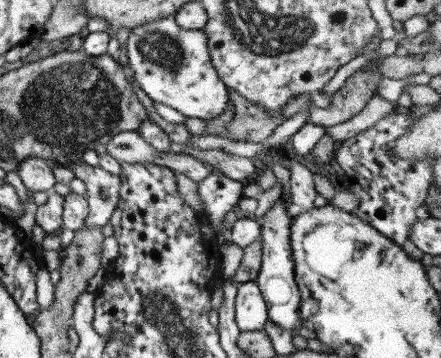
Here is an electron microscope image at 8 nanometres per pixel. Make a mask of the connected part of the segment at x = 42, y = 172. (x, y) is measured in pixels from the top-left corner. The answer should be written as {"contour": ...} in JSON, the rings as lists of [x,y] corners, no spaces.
{"contour":[[[25,158],[17,166],[16,171],[30,193],[53,191],[53,186],[56,184],[55,174],[43,158]]]}

